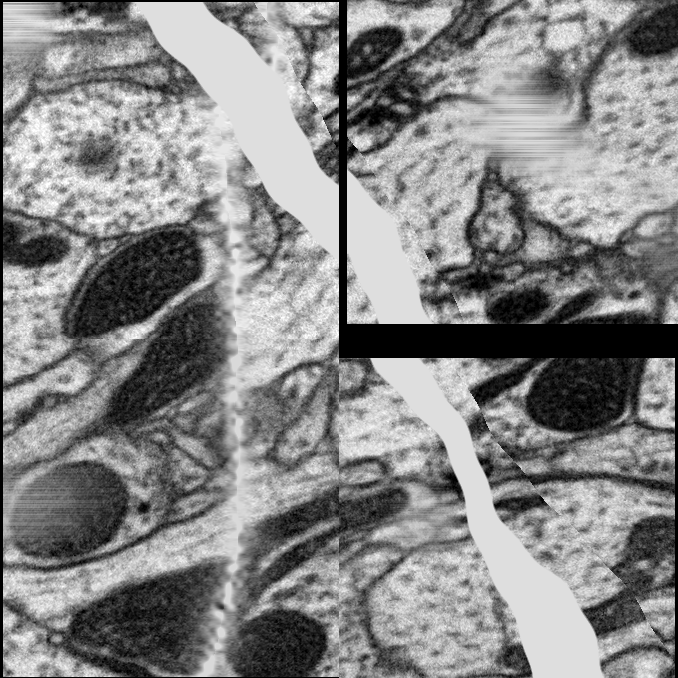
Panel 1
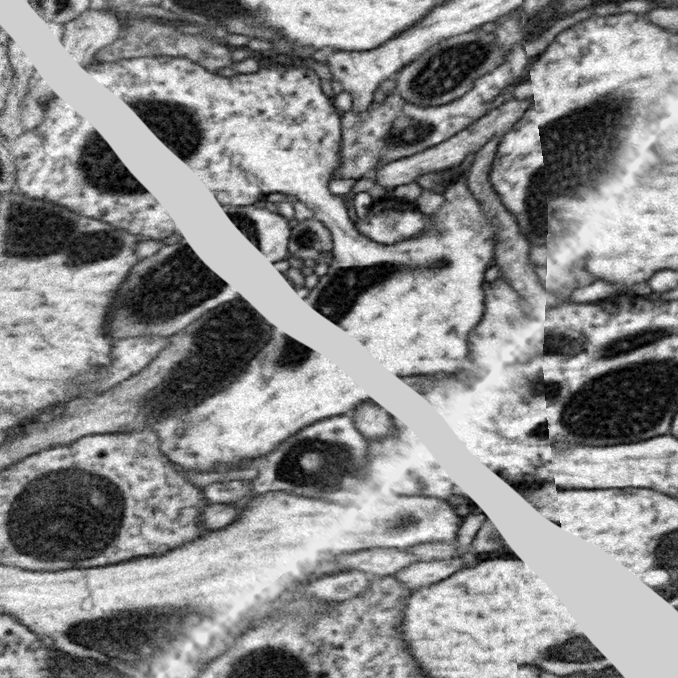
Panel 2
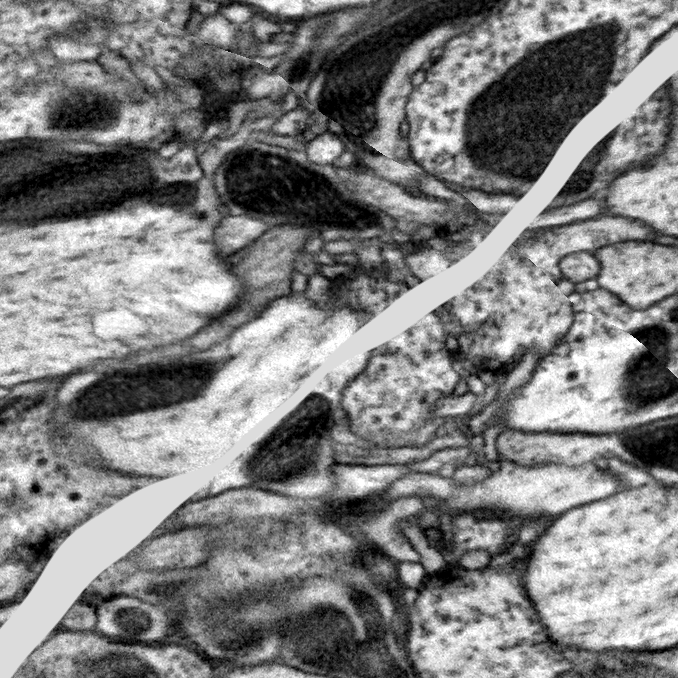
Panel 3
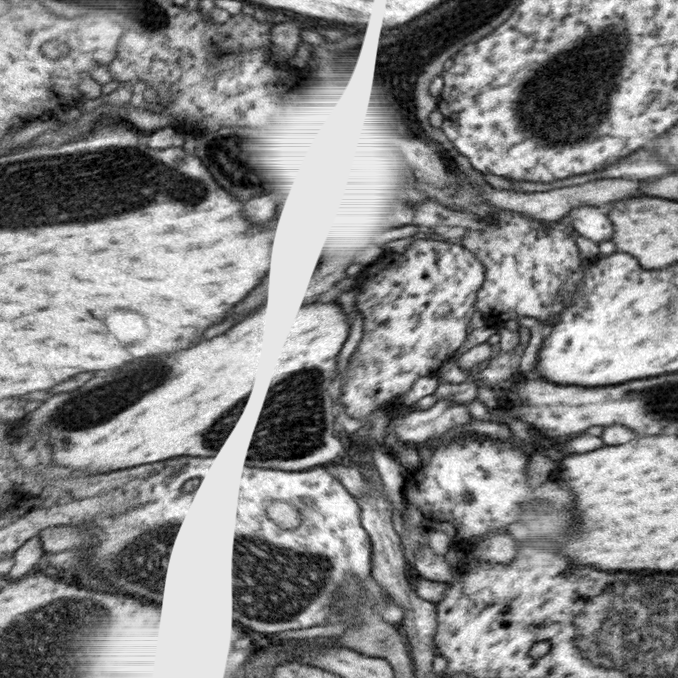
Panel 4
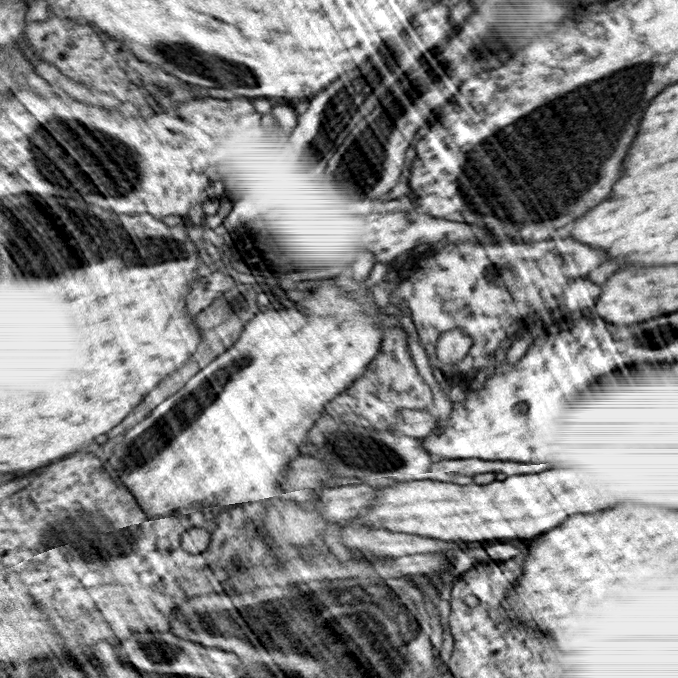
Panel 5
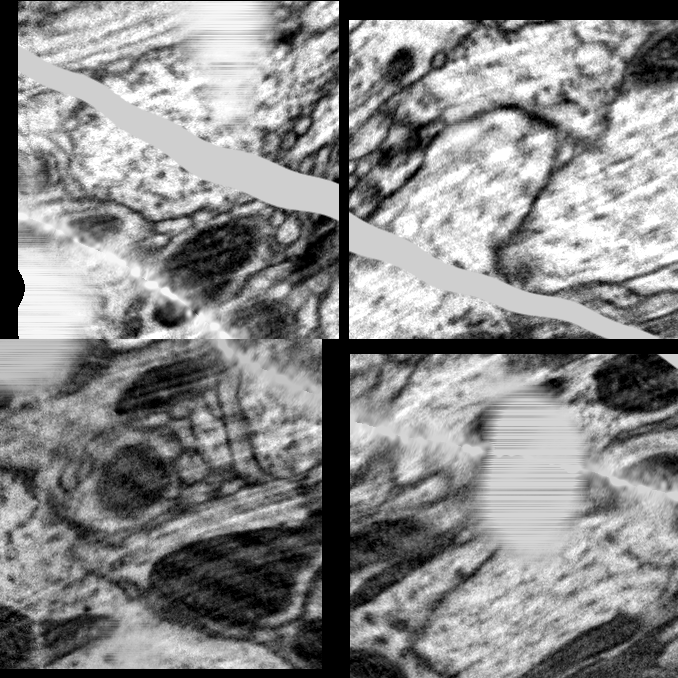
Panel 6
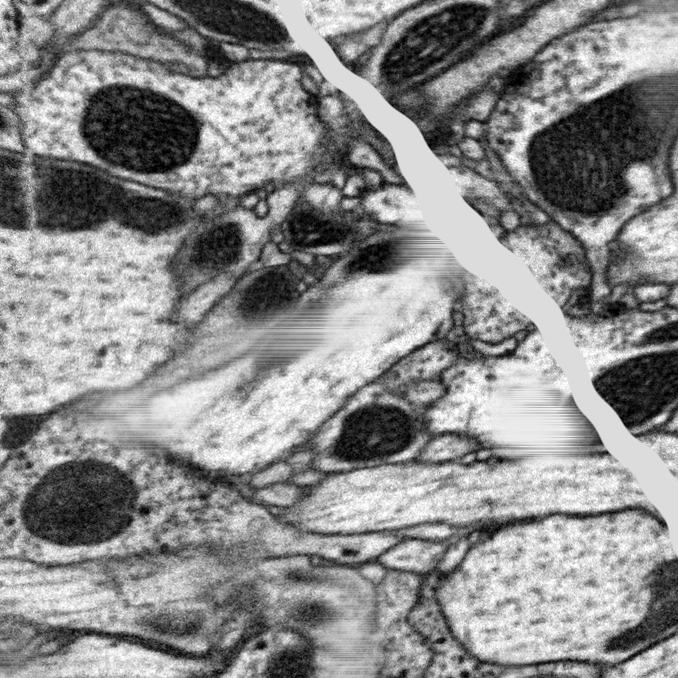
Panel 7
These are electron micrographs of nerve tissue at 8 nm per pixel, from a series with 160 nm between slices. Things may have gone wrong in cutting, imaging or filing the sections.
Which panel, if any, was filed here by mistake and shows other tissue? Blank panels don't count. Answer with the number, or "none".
none

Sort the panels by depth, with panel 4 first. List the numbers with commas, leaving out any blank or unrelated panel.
4, 3, 5, 7, 2, 1, 6

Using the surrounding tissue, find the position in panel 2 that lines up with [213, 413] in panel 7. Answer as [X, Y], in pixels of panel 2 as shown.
[195, 428]

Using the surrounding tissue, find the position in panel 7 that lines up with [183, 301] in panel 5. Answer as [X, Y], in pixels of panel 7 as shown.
[219, 277]

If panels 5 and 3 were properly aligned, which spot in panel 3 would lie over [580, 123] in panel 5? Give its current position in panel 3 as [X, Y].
[561, 75]

